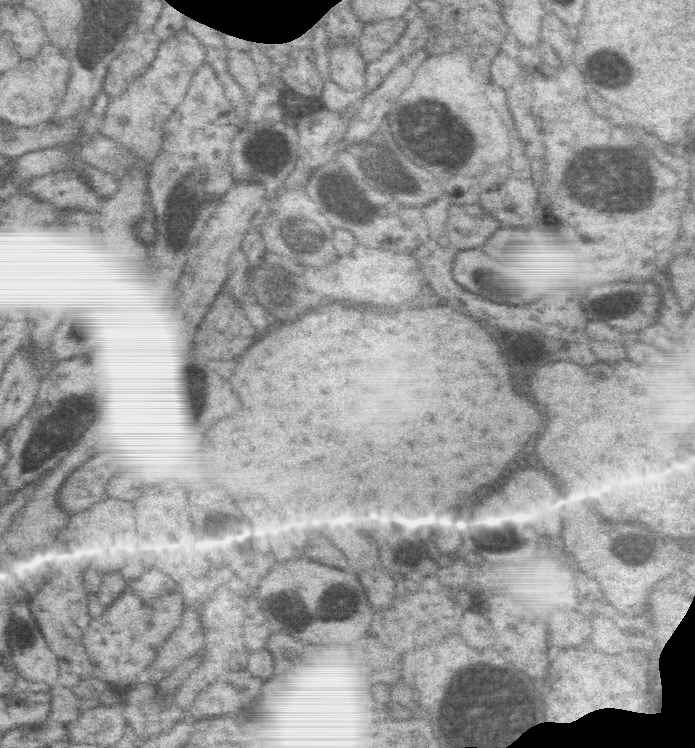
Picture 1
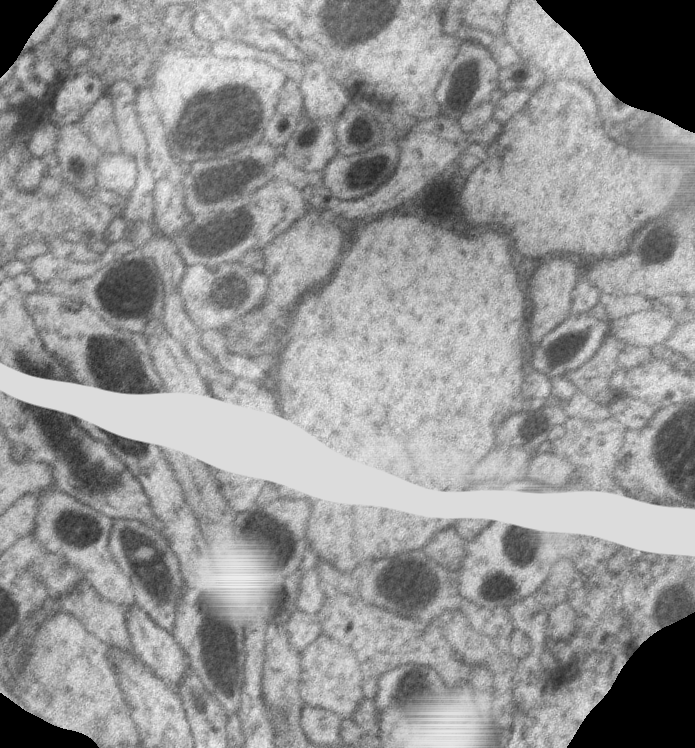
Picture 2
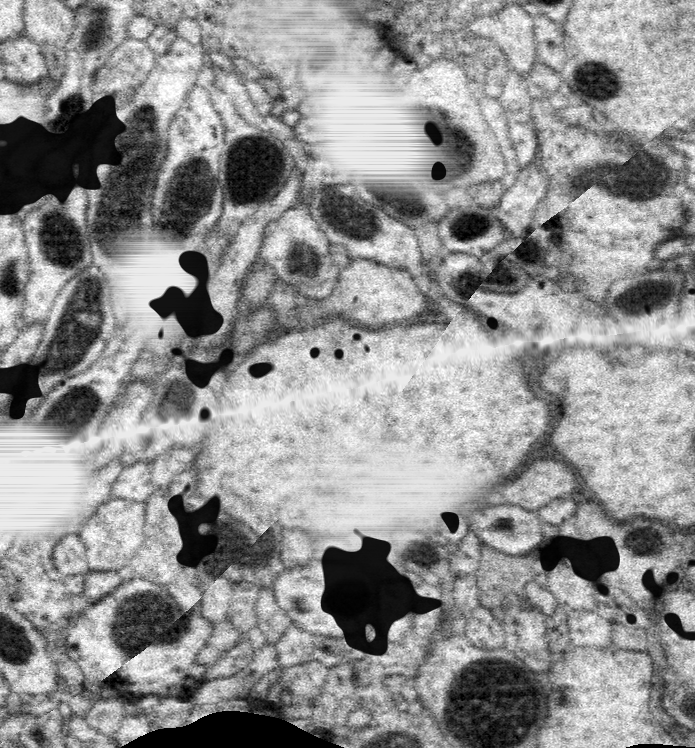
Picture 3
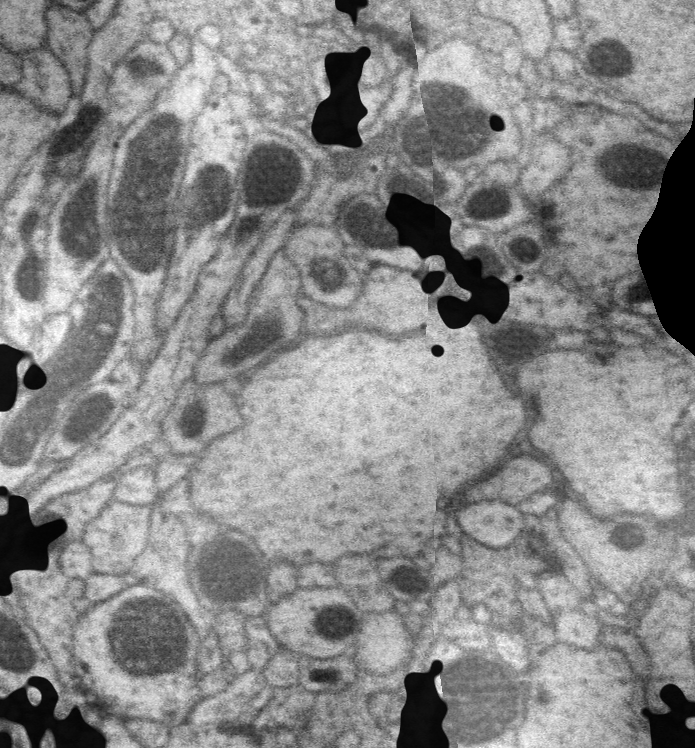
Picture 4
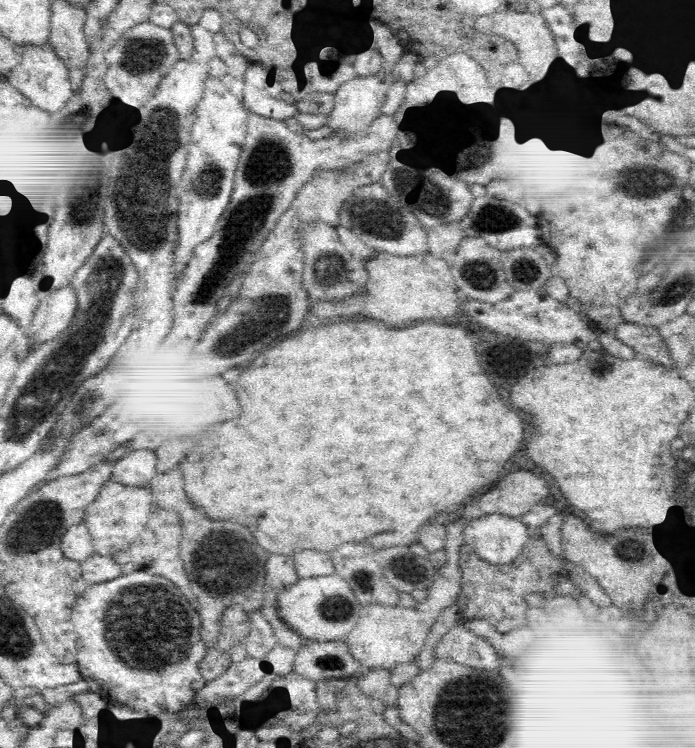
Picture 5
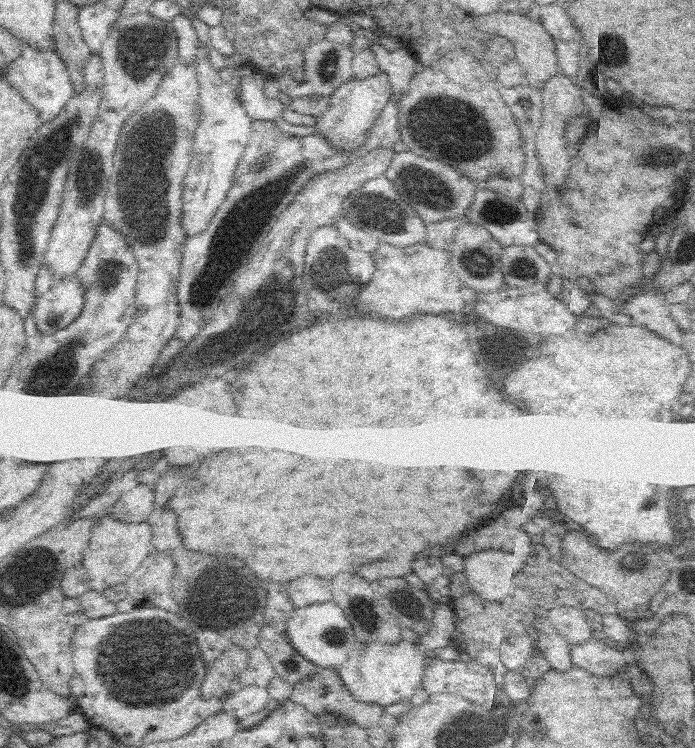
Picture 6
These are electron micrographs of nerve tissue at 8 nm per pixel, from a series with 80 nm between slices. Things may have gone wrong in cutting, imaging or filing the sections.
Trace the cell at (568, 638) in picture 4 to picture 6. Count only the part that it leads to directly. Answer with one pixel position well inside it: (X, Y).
(595, 656)

